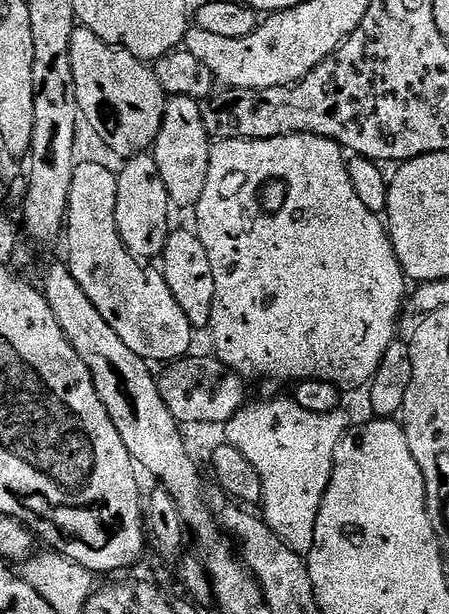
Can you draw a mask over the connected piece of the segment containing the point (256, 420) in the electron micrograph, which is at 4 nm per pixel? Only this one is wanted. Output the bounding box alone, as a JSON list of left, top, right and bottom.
[225,399,349,557]

